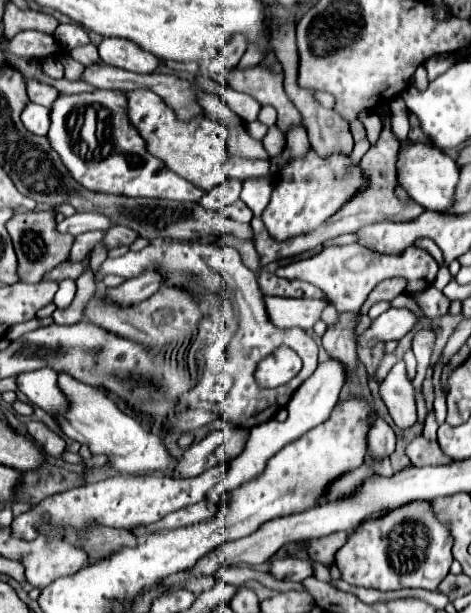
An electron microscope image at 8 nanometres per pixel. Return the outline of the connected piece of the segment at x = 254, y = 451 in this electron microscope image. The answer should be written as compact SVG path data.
M329 358L327 362L321 362L317 366L317 370L311 374L311 378L307 378L307 382L303 382L303 386L299 386L299 390L295 390L295 394L291 396L289 404L287 404L287 410L289 410L289 418L285 422L277 422L277 420L269 420L269 422L263 422L259 426L255 426L251 432L249 432L249 438L247 438L247 444L243 448L243 452L231 460L229 464L229 470L225 472L223 480L211 490L209 494L209 500L207 504L209 506L217 506L223 496L229 496L231 490L235 490L237 486L241 486L243 482L255 478L257 474L261 474L265 470L265 464L267 460L279 452L287 442L293 442L297 440L299 436L303 436L307 430L323 424L331 410L335 408L337 400L339 400L339 392L347 380L347 372L343 370L345 364L343 362L337 362L335 358Z

